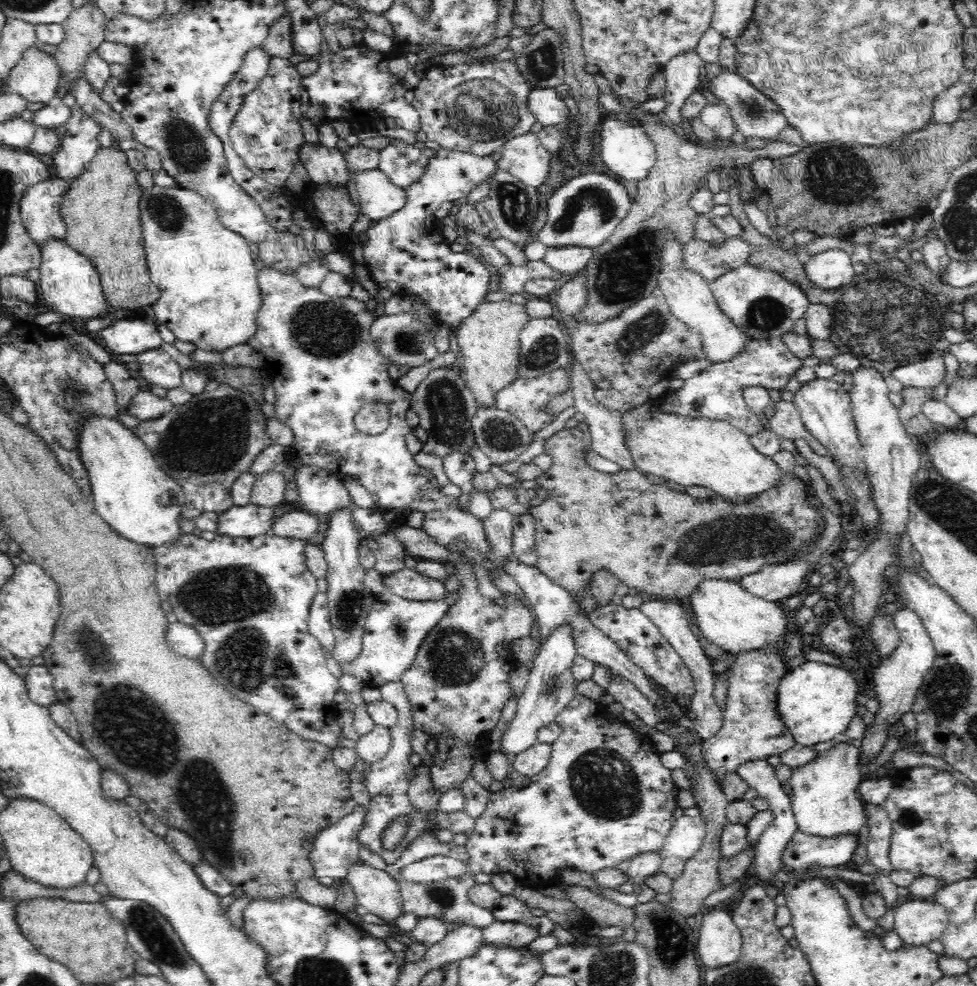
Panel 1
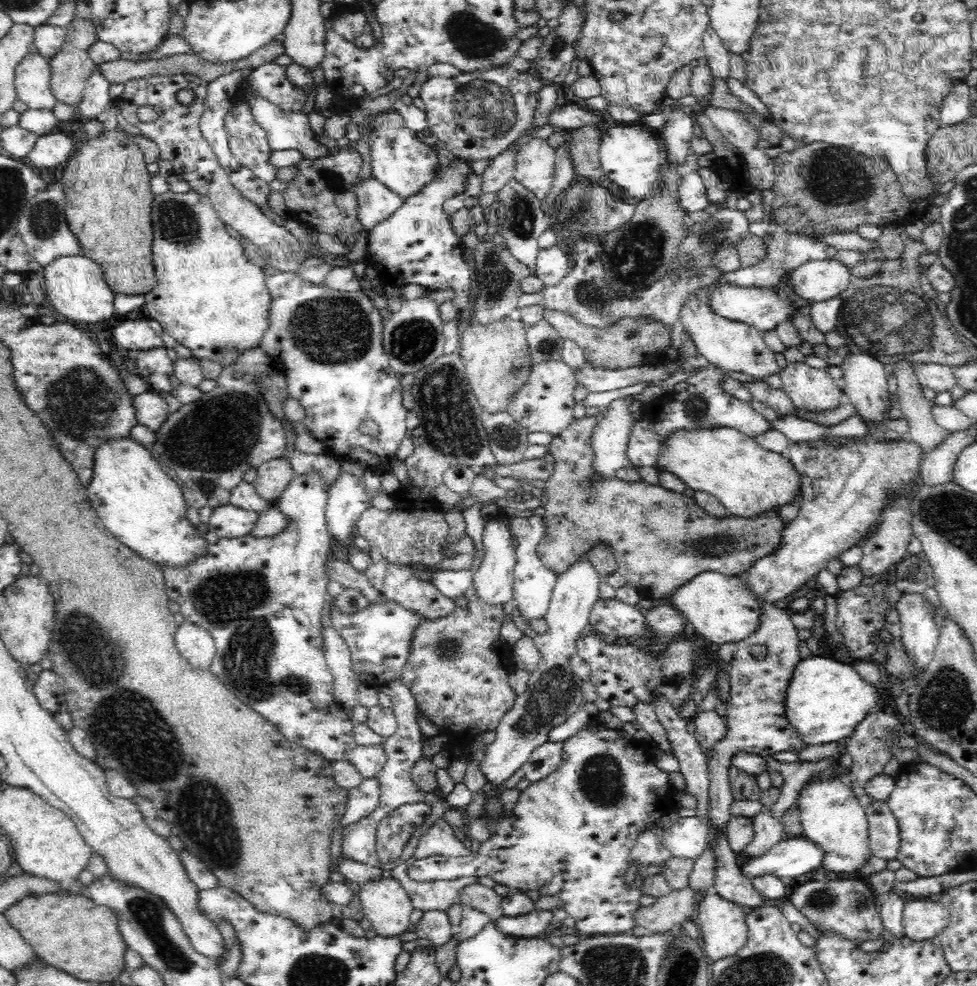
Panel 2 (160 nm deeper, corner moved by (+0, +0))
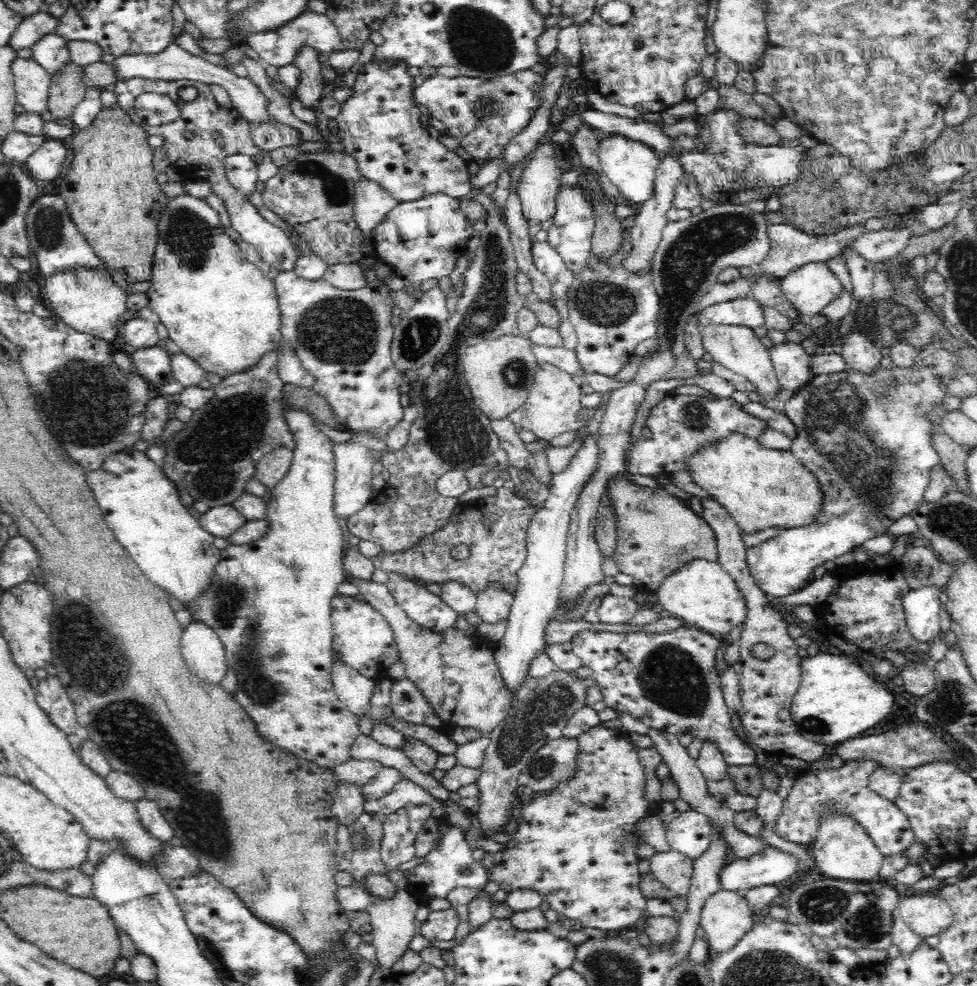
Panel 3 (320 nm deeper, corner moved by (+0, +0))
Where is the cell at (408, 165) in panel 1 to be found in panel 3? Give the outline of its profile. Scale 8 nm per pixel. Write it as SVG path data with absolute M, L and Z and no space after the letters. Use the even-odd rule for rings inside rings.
M373 60L366 62L358 72L352 88L352 96L341 103L340 114L335 118L339 123L340 144L344 152L353 156L357 162L361 178L380 184L398 202L412 202L424 196L441 192L460 199L472 189L468 161L460 157L452 149L446 148L442 142L430 136L428 130L422 126L420 106L414 102L413 77L410 76L410 67L404 62Z

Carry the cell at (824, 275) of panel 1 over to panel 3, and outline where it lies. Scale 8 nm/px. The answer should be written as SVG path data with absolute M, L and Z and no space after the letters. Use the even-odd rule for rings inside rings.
M809 262L780 280L784 296L806 319L822 315L822 310L838 298L843 289L826 262Z

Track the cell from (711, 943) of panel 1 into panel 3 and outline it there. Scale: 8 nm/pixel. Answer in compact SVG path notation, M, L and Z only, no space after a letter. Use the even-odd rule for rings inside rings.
M720 889L708 897L702 908L699 925L705 930L705 938L712 955L728 953L751 930L756 918L743 893Z

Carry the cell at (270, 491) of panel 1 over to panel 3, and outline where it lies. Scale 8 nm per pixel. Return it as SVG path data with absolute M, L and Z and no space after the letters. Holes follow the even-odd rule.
M280 445L264 455L256 465L255 478L270 491L290 470L292 464L292 449Z

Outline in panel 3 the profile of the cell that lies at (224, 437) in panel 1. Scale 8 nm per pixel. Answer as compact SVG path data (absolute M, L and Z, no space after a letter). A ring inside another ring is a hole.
M277 351L268 352L268 354L262 356L262 358L260 358L254 366L248 368L246 372L238 372L238 374L231 374L230 376L226 376L226 378L222 378L221 382L215 387L216 391L214 396L212 396L212 400L210 400L206 406L202 406L200 410L194 410L195 413L193 414L193 417L186 422L187 427L185 429L173 433L170 438L161 444L166 450L163 465L165 476L174 485L182 488L182 490L185 490L186 493L191 495L194 498L194 501L198 500L203 504L206 504L209 508L226 506L234 503L242 494L247 493L245 490L247 483L255 477L256 465L264 455L267 455L274 447L280 445L292 449L292 452L296 448L293 434L289 431L288 425L286 424L282 404L280 402L280 396L282 396L282 388L284 385L284 381L279 377Z

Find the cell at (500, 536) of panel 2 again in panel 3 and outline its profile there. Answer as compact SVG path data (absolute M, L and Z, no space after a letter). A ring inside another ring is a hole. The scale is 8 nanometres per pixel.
M490 586L476 594L476 601L475 612L482 623L496 624L508 619L513 595L503 588L491 588Z

